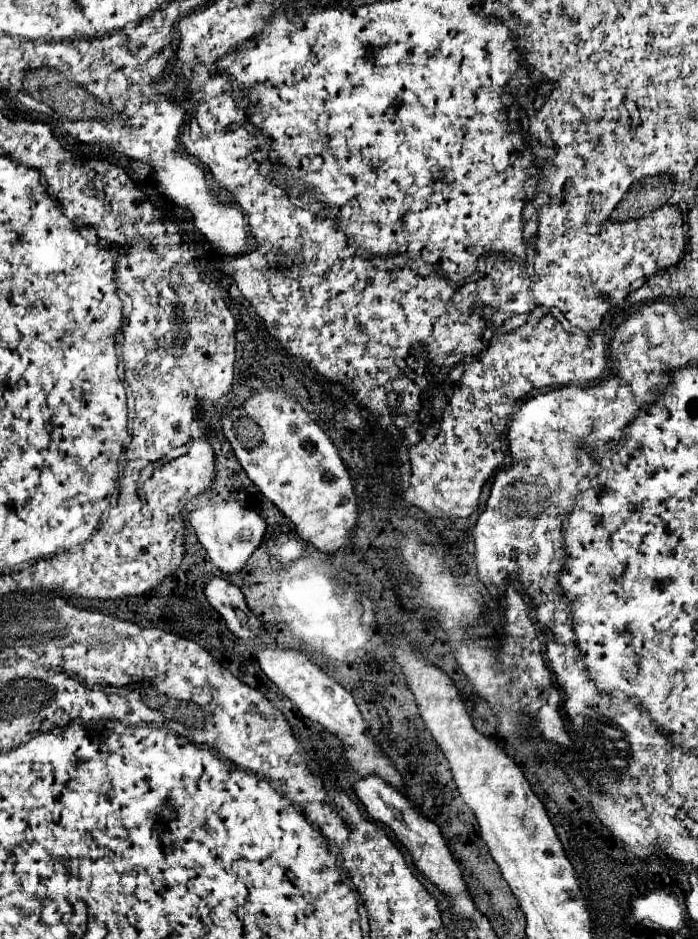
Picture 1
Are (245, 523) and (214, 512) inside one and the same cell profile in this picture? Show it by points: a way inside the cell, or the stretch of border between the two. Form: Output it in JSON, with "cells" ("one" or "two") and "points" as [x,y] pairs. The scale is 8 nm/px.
{"cells":"one","points":[[230,523]]}

